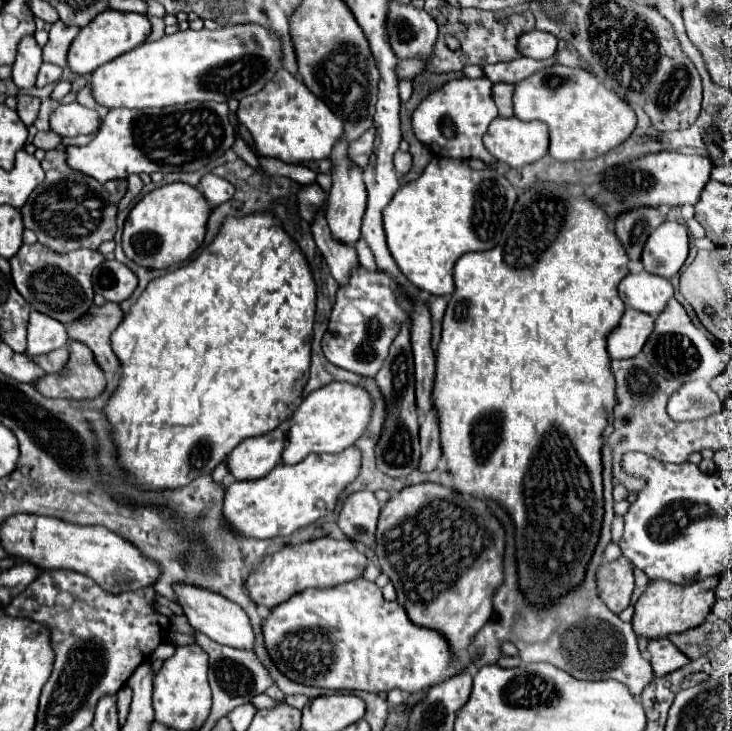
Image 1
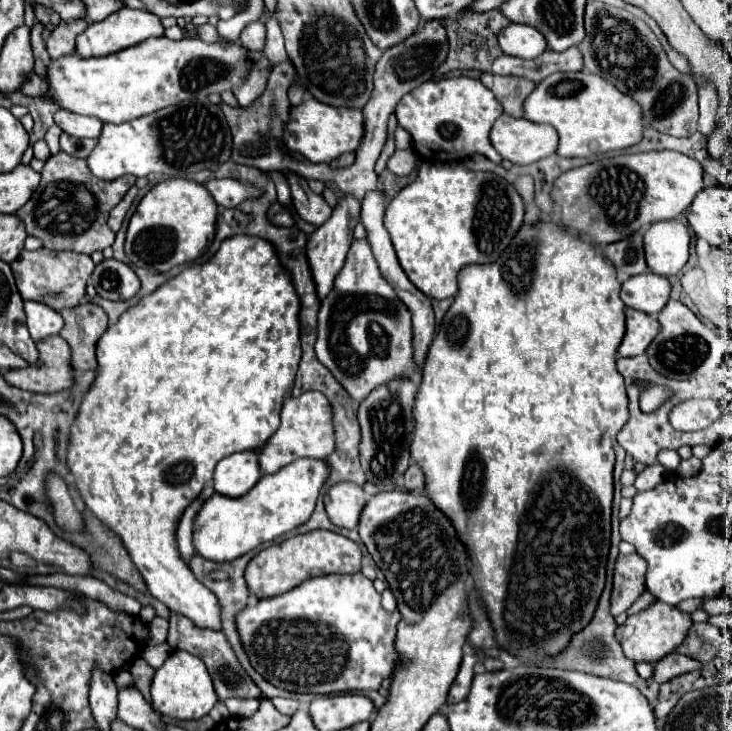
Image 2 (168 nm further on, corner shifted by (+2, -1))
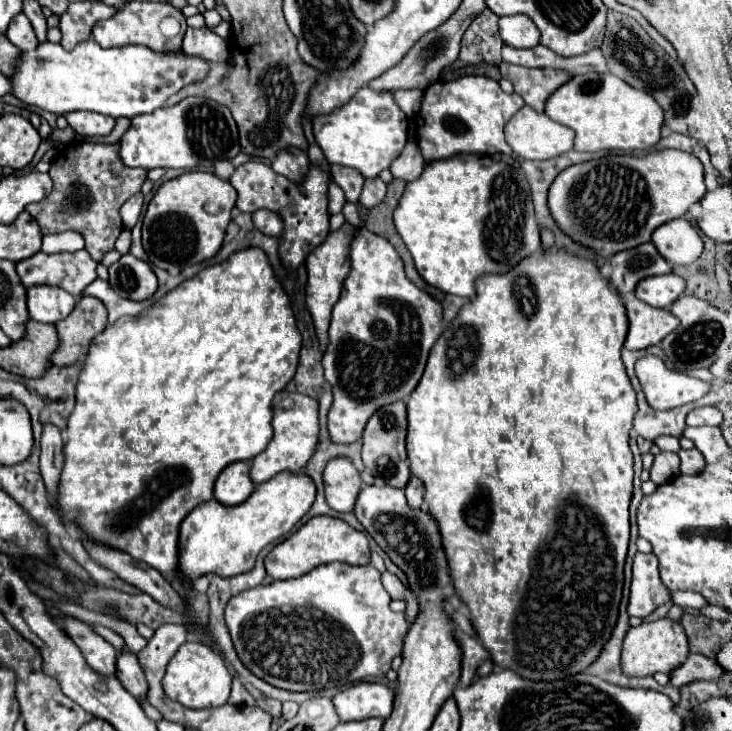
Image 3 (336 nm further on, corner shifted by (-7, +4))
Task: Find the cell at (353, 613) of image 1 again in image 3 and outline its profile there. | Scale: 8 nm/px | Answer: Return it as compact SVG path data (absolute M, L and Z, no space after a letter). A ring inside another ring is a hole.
M331 562L313 568L301 578L271 582L233 596L225 608L225 620L237 654L255 676L283 690L307 692L347 686L365 676L385 676L391 668L391 660L403 646L403 636L409 630L407 614L393 612L389 602L391 596L381 584L381 574L371 564L349 566L343 562Z

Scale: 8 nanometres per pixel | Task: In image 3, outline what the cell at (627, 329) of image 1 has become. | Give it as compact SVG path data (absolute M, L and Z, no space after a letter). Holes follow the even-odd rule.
M637 298L627 300L627 318L629 318L629 334L625 340L627 350L641 350L655 344L661 344L661 340L673 332L679 324L679 320L669 312L661 308L653 308Z

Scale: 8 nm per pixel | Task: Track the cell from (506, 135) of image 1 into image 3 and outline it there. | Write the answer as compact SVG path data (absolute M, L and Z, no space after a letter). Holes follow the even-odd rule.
M523 106L505 126L507 144L523 160L547 160L573 148L573 130Z

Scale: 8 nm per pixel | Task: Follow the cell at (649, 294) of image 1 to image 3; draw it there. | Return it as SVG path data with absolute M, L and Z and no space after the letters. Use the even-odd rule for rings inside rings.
M673 272L661 274L661 276L649 276L641 280L635 288L635 294L639 300L647 302L655 308L667 308L671 306L685 288L685 280Z

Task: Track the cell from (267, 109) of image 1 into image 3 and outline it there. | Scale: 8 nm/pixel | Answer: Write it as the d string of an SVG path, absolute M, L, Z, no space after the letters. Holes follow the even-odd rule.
M365 86L335 112L315 116L313 134L329 164L355 166L365 178L373 178L401 154L407 142L407 118L393 102L393 94L379 94Z

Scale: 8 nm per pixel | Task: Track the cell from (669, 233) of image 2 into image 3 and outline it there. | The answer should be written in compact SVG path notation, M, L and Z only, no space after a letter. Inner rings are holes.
M675 218L659 226L653 232L653 244L667 262L681 266L695 262L703 252L701 236L685 218Z

